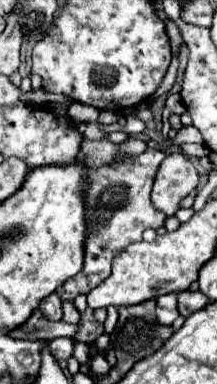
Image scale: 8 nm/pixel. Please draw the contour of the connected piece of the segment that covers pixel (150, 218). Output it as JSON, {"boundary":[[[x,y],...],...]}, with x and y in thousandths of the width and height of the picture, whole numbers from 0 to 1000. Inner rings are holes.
{"boundary":[[[682,385],[664,401],[618,411],[535,411],[516,432],[415,443],[415,495],[406,495],[406,609],[396,609],[396,661],[387,698],[369,714],[332,719],[295,740],[286,781],[341,781],[359,766],[406,766],[424,750],[470,740],[516,708],[516,677],[590,635],[645,630],[654,604],[682,594],[728,599],[756,589],[765,563],[691,536],[691,495],[710,479],[710,453],[765,401],[728,385]]]}

